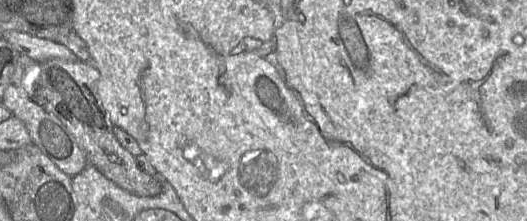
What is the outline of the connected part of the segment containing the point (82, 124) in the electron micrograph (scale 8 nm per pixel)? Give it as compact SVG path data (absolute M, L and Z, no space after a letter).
M49 59L40 63L40 74L35 81L34 101L55 115L70 131L89 162L106 178L122 189L141 197L157 196L161 182L140 169L134 157L125 149L113 132L107 111L98 94L100 73L91 62Z

